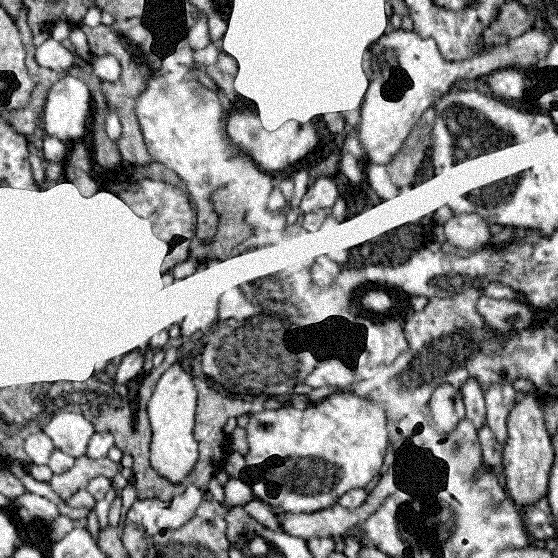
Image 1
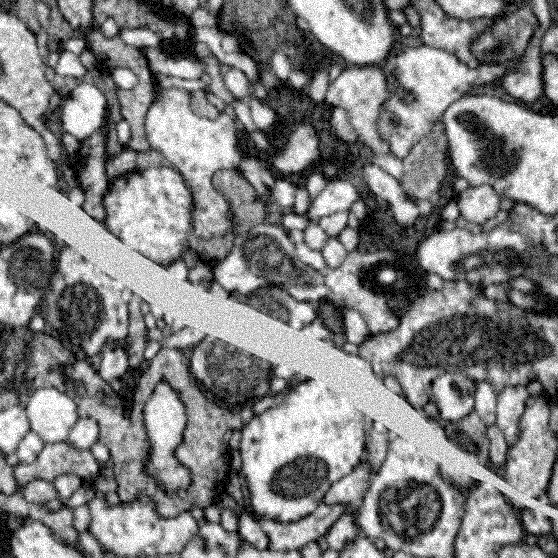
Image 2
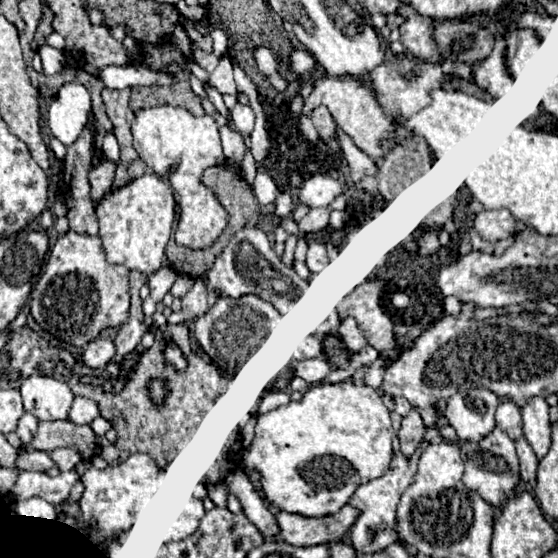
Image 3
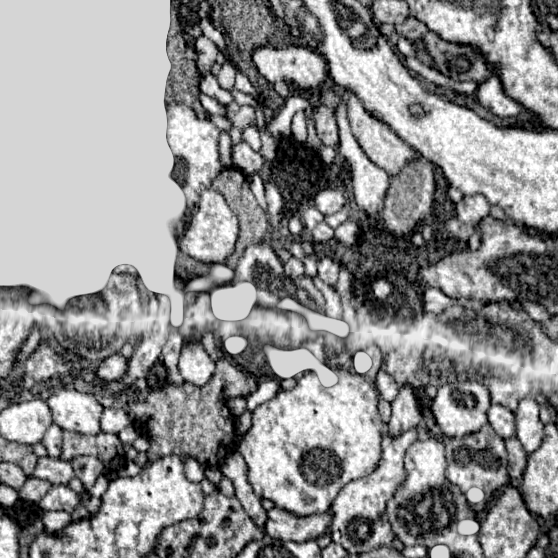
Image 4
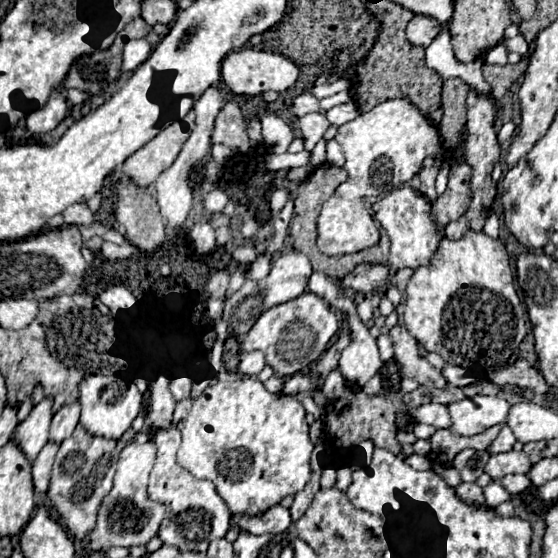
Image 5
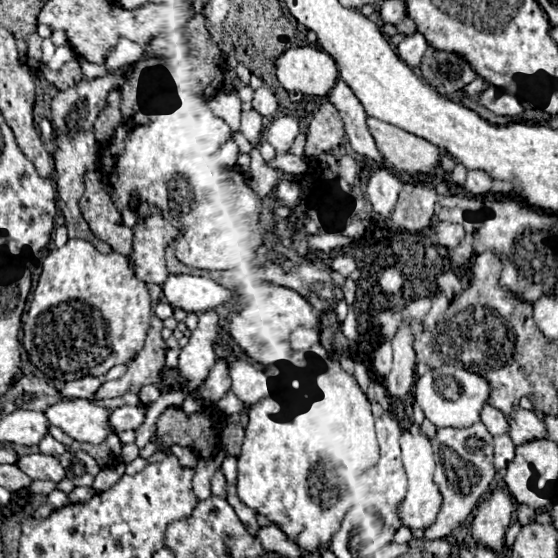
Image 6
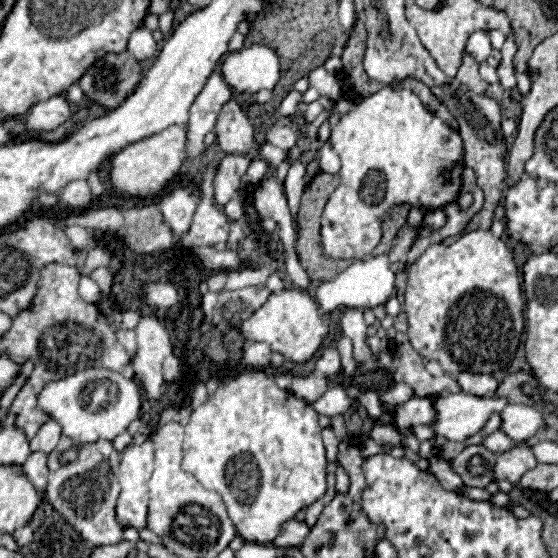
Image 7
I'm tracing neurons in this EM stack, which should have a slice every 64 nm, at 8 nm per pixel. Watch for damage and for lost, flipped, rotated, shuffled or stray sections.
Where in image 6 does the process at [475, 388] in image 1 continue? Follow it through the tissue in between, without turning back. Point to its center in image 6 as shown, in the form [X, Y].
[496, 422]

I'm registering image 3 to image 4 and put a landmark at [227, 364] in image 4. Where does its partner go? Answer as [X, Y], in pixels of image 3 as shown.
[205, 358]

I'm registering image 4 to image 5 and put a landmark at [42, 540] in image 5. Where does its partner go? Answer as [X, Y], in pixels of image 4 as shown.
[513, 528]

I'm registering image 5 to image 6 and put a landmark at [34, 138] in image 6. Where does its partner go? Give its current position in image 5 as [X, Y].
[523, 133]

